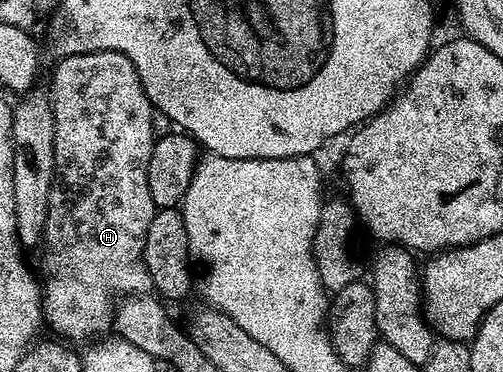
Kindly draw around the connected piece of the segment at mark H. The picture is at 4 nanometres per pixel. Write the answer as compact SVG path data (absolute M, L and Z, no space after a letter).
M101 50L95 54L62 56L57 61L58 67L54 70L54 79L48 83L50 103L54 113L54 147L56 148L54 159L56 160L56 168L54 169L52 188L48 196L48 220L46 221L44 246L45 249L50 249L50 255L46 258L46 279L43 277L40 282L42 316L45 325L47 327L51 326L59 334L55 334L59 339L69 340L71 343L82 342L81 344L86 344L91 340L101 339L111 333L116 299L119 296L146 296L154 290L152 276L149 275L148 266L145 263L145 237L156 211L152 200L152 192L148 188L148 160L152 160L152 148L156 141L153 132L153 116L156 111L154 105L148 100L148 96L144 92L144 84L140 84L140 76L136 72L132 60L128 60L128 56L124 56L120 52Z

